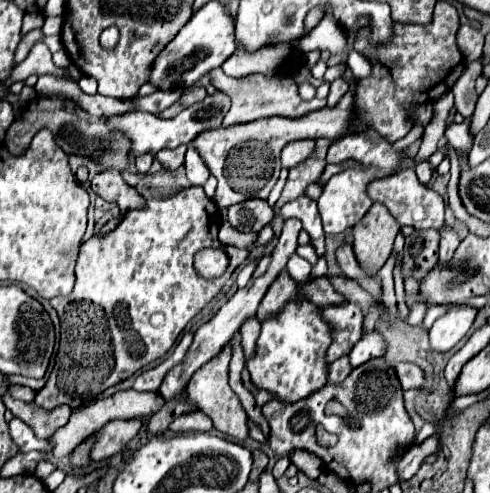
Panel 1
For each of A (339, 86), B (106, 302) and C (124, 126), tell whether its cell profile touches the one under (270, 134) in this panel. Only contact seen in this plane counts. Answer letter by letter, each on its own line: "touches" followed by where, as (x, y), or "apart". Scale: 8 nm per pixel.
A: touches (340, 99)
B: touches (215, 204)
C: touches (205, 132)

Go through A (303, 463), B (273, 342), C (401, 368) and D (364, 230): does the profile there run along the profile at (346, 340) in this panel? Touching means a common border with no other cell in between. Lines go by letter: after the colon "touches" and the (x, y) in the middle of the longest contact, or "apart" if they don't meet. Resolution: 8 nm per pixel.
A: apart
B: touches (331, 333)
C: apart
D: apart

